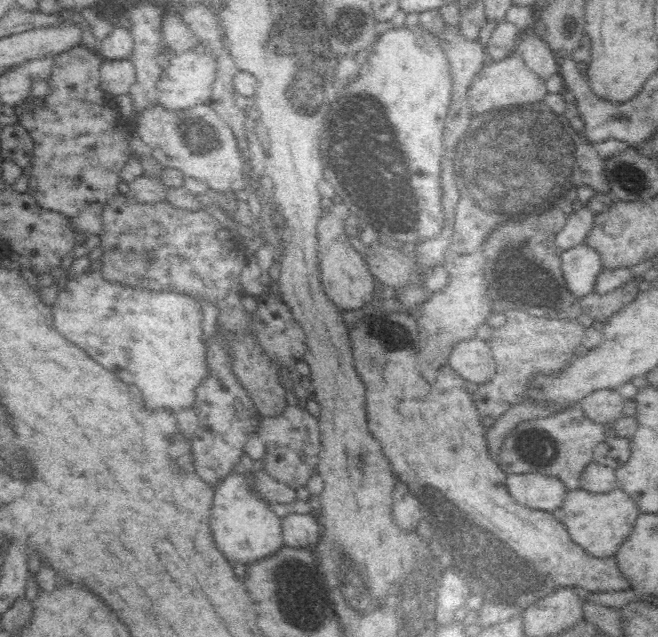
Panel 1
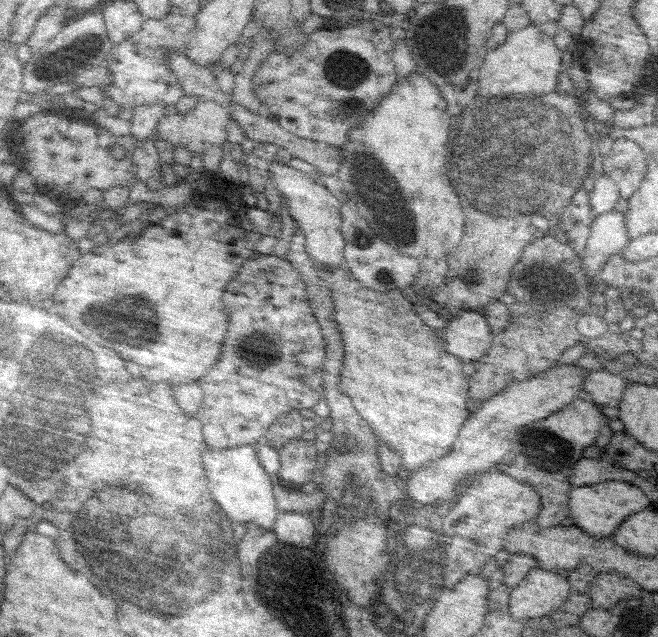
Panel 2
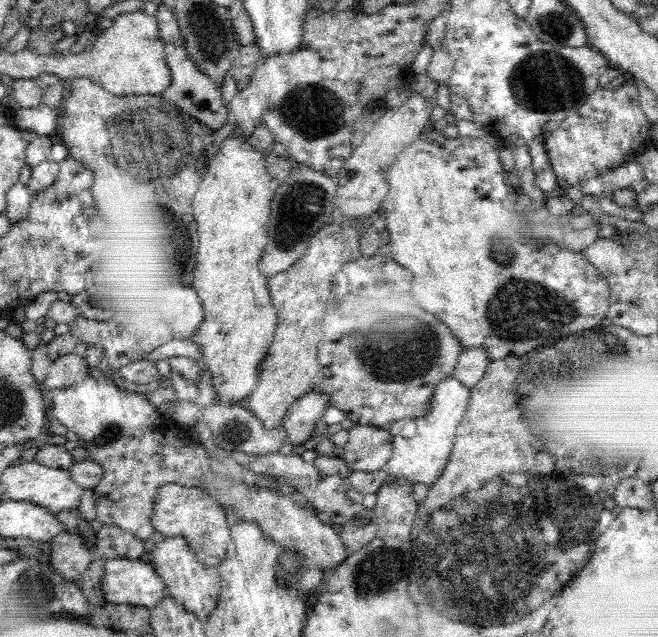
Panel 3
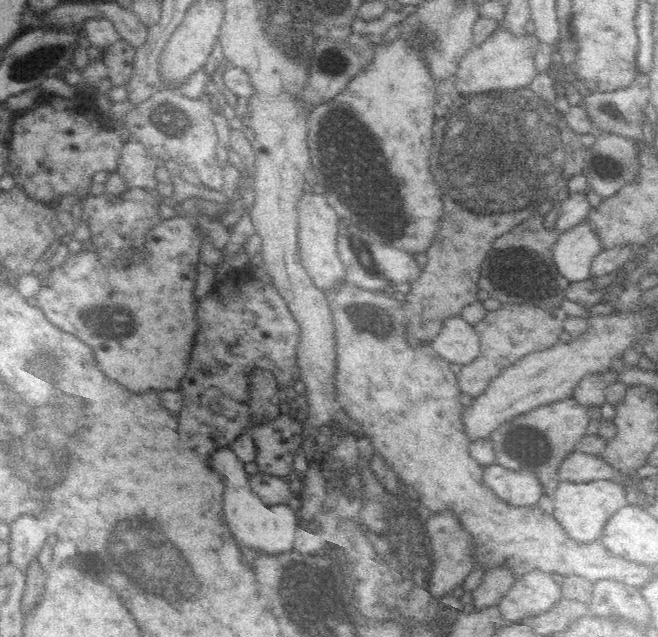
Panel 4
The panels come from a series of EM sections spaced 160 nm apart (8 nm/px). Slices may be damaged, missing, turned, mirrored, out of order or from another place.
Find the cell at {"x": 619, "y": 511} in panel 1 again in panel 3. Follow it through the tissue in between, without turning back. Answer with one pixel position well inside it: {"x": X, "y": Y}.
{"x": 32, "y": 483}

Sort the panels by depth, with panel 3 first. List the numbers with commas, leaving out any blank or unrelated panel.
3, 2, 4, 1

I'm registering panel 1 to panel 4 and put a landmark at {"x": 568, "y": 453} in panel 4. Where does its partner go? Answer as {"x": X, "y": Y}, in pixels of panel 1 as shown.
{"x": 584, "y": 460}

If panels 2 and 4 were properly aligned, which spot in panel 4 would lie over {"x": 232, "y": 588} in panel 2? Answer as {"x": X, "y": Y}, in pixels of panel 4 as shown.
{"x": 248, "y": 595}

